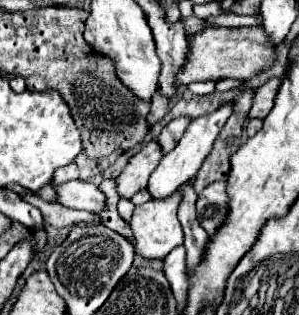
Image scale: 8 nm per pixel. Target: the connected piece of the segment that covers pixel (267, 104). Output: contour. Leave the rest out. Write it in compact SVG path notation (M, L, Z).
M268 79L260 89L256 89L256 93L254 93L254 105L252 105L250 113L248 113L250 119L252 117L264 119L270 113L270 109L274 107L274 97L276 97L280 85L282 85L282 79Z

